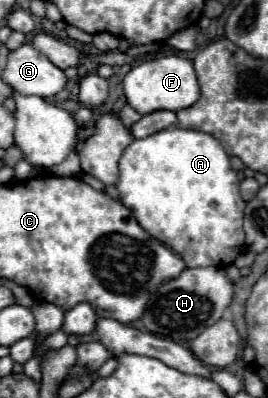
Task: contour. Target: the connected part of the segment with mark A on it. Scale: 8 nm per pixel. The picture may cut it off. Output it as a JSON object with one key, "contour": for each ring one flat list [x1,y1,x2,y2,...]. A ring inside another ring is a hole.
{"contour":[[168,127,164,131,158,131,154,135,148,135,144,139,134,139,128,149,124,151,122,159,120,159,120,179,118,179,118,185,116,189,120,191,120,201,132,209,136,221,140,223,140,227,144,231,148,231,152,237,156,237,158,241,170,245,174,251,178,251,186,263,186,267,220,267,220,265,230,265,242,251,244,251,244,229,242,229,242,217,244,217,244,201,240,197,240,191,238,191,238,175,236,171,232,169,230,165,230,157,224,149,224,143,216,137,212,137,210,133,200,133,200,131,186,131,186,129,180,129,180,127]]}

